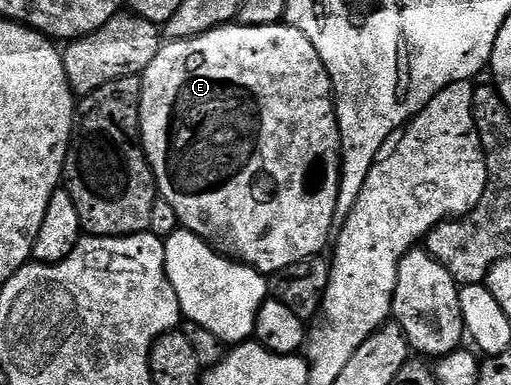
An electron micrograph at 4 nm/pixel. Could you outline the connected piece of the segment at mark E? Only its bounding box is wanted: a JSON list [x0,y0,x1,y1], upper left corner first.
[139,23,340,275]

